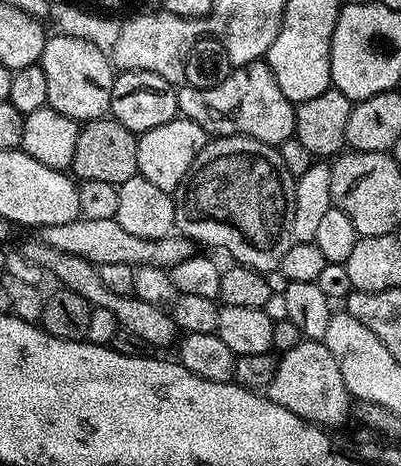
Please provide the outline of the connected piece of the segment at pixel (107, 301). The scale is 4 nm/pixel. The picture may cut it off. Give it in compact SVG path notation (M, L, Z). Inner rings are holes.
M37 240L23 244L22 258L34 266L39 266L42 270L51 270L55 280L58 281L55 283L59 287L76 292L76 296L84 296L84 300L88 300L91 307L108 308L108 312L112 312L112 316L116 316L121 329L148 340L148 344L155 351L166 352L162 350L168 349L170 345L173 347L179 341L180 331L173 313L169 309L156 304L148 304L148 300L140 300L133 294L116 296L116 292L110 291L104 284L104 280L100 280L98 267L94 263L84 260L80 256L72 256L68 252L56 252L56 248L48 248L48 244Z

